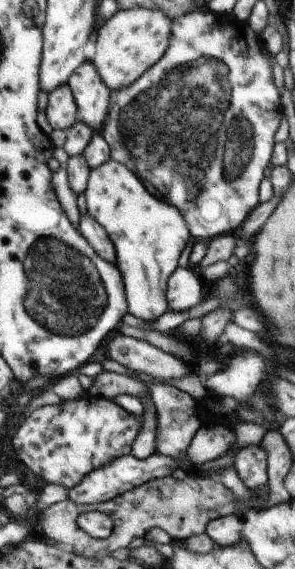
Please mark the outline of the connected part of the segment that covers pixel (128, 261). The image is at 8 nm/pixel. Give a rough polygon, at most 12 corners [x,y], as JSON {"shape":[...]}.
{"shape":[[114,159],[86,212],[108,231],[127,314],[154,323],[193,236],[185,214]]}

